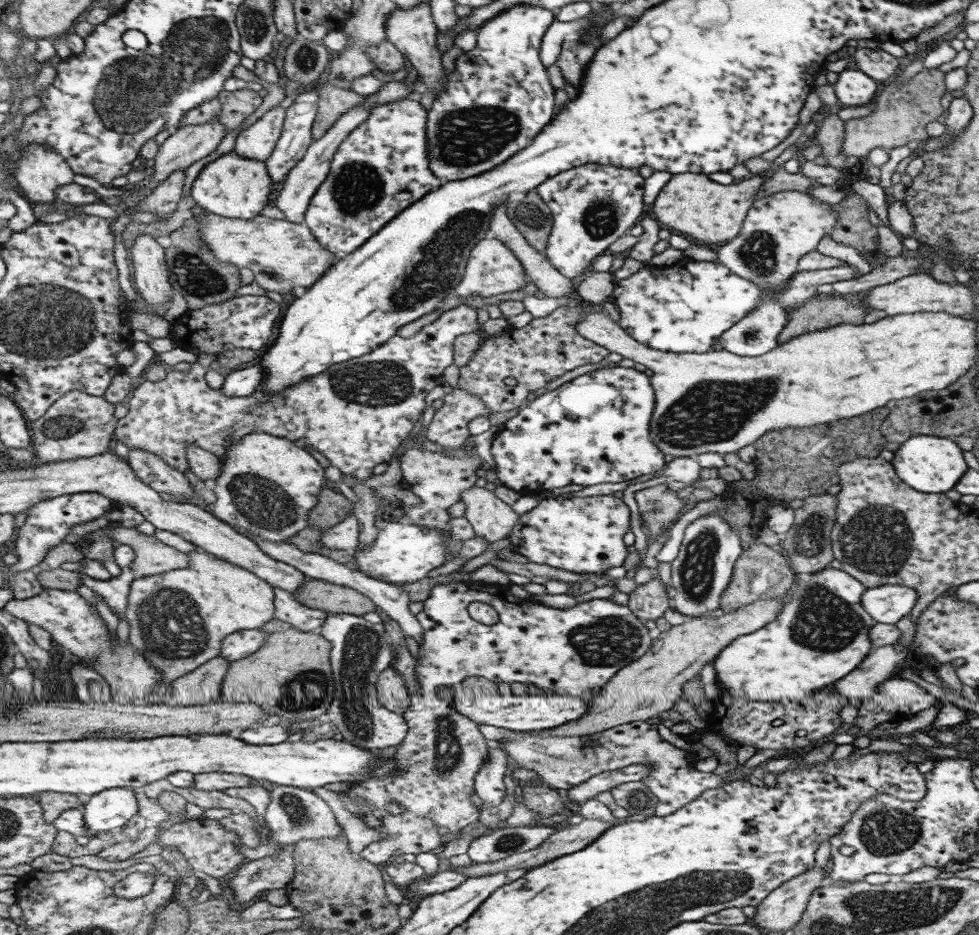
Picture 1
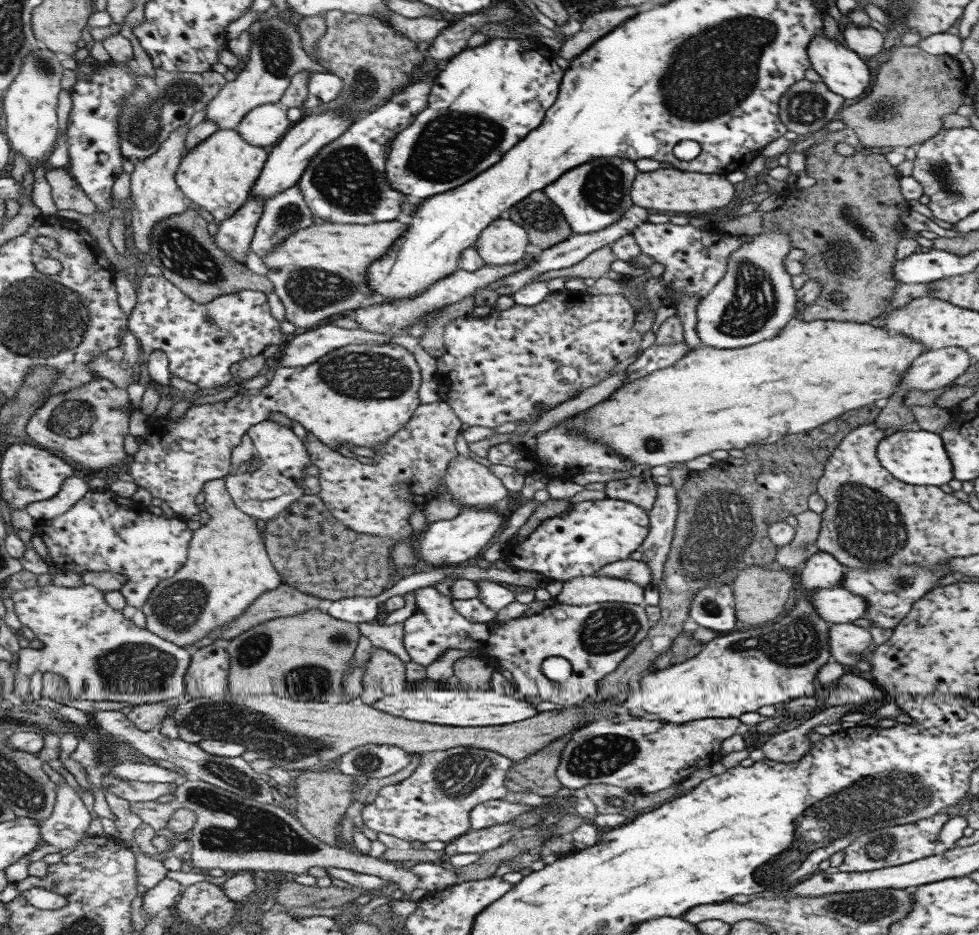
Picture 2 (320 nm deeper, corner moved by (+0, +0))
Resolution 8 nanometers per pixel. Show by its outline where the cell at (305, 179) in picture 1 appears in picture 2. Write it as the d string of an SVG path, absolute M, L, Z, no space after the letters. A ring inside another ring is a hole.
M299 184L268 199L253 237L252 251L265 259L290 236L313 226L313 216Z

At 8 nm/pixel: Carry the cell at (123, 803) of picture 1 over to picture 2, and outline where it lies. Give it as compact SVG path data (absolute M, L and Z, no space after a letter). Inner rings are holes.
M147 761L139 763L123 763L112 770L124 781L141 781L146 783L167 783L183 781L179 771L169 770L159 766L153 761L149 764Z

